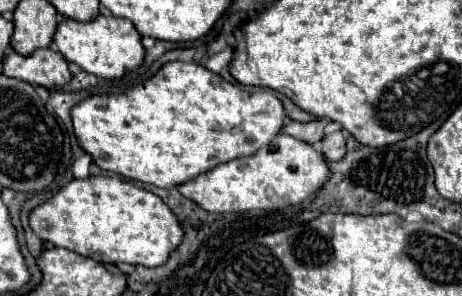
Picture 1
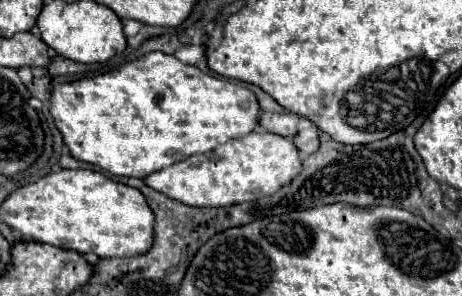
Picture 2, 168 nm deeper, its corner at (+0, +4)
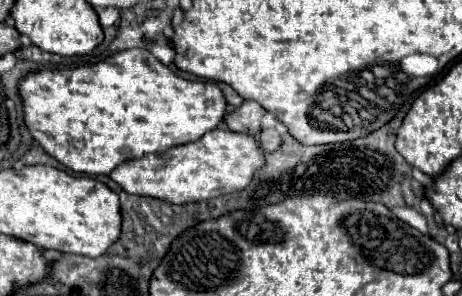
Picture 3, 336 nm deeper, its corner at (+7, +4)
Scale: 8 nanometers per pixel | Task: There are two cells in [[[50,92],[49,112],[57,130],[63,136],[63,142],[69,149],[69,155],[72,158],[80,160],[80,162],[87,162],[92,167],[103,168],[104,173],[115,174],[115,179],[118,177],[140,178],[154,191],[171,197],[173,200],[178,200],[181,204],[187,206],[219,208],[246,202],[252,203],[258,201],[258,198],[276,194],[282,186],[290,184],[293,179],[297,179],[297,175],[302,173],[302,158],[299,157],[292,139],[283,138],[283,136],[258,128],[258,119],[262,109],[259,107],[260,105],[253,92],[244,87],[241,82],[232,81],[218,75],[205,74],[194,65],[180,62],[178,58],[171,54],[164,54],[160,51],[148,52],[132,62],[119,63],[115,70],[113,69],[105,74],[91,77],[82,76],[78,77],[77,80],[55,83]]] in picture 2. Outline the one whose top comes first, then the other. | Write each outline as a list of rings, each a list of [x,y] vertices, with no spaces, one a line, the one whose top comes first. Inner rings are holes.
[[[153,51],[142,55],[137,60],[124,61],[119,63],[115,70],[108,71],[105,74],[98,74],[94,76],[82,76],[77,80],[69,80],[64,83],[55,83],[51,87],[51,99],[49,112],[53,117],[53,122],[57,126],[57,130],[63,136],[63,142],[69,149],[69,155],[75,160],[80,162],[87,162],[92,167],[103,168],[105,172],[111,172],[115,174],[115,179],[118,177],[134,177],[143,178],[148,176],[151,172],[157,172],[162,168],[167,168],[175,162],[187,159],[187,156],[203,155],[203,153],[211,152],[215,147],[219,147],[221,144],[226,144],[228,140],[240,139],[246,134],[253,133],[258,128],[258,119],[262,109],[255,98],[255,94],[251,92],[247,87],[244,87],[241,82],[232,81],[231,79],[224,78],[218,75],[205,74],[199,68],[194,65],[189,65],[184,62],[180,62],[178,58],[171,54],[164,54],[164,52]]]
[[[257,128],[253,133],[246,134],[240,139],[228,140],[226,144],[215,147],[211,152],[203,155],[187,156],[187,159],[175,162],[167,168],[162,168],[157,172],[151,172],[148,176],[143,176],[140,180],[167,197],[178,200],[181,204],[193,207],[219,208],[232,205],[239,205],[246,202],[258,201],[258,198],[274,195],[282,186],[290,184],[297,175],[302,173],[302,158],[297,153],[297,148],[292,139],[283,138],[265,129]]]

